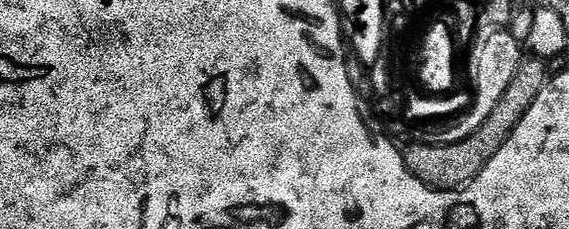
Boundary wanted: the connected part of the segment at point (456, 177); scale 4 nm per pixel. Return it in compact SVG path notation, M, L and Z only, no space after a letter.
M535 56L523 57L517 66L517 70L500 102L496 104L490 116L484 120L484 124L474 133L468 135L462 141L440 146L426 145L420 142L409 141L402 150L402 159L405 166L419 180L428 183L435 188L458 188L466 185L483 169L492 155L506 142L511 132L518 126L520 119L527 114L528 108L535 102L536 96L545 86L548 78L546 74L547 63Z

